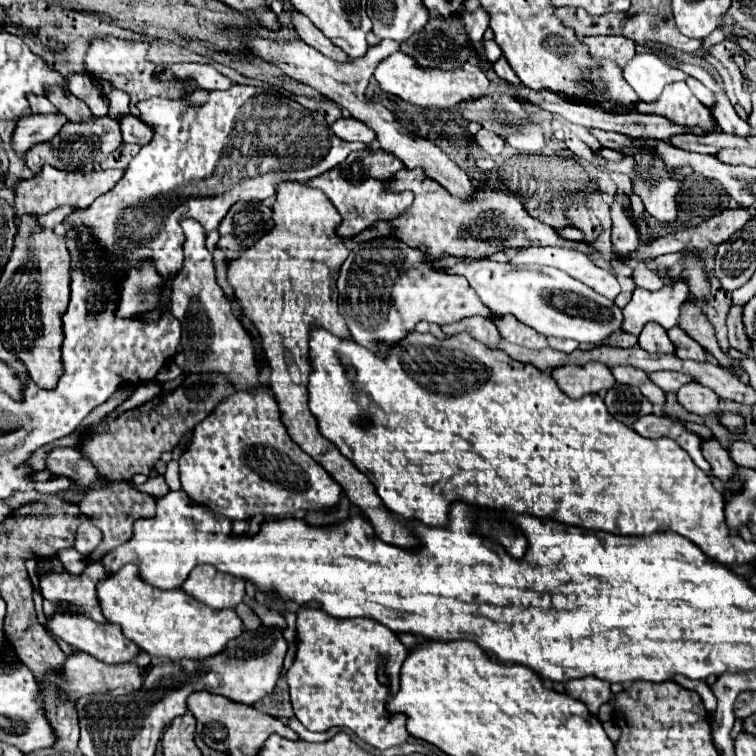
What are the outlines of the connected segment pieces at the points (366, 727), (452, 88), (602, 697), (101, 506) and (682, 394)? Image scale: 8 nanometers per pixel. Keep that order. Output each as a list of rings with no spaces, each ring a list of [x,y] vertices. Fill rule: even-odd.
[[[300,607],[298,609],[298,619],[296,619],[296,657],[294,657],[294,663],[292,663],[292,667],[286,671],[286,679],[288,679],[288,685],[290,685],[290,701],[292,701],[292,709],[294,709],[294,717],[306,727],[306,729],[310,729],[310,731],[328,731],[330,727],[348,727],[348,729],[352,729],[362,741],[366,741],[366,743],[370,743],[370,745],[374,745],[374,747],[378,747],[380,751],[384,751],[384,749],[388,749],[388,747],[392,747],[392,745],[400,745],[400,743],[404,743],[410,735],[406,733],[406,717],[404,715],[390,715],[388,711],[386,711],[386,695],[390,693],[390,687],[396,691],[398,689],[398,673],[400,673],[400,667],[402,667],[402,663],[404,663],[404,659],[406,659],[406,655],[408,655],[408,649],[400,643],[400,639],[388,629],[388,627],[382,627],[382,625],[378,625],[378,623],[374,623],[372,619],[330,619],[328,615],[324,615],[324,611],[322,609],[310,609],[310,607]],[[380,661],[386,661],[386,675],[388,675],[388,679],[390,679],[390,687],[386,689],[384,685],[380,685],[378,683],[378,675],[376,675],[376,671],[378,671],[378,665],[380,665]]]
[[[396,51],[390,57],[386,57],[374,71],[374,79],[378,83],[378,87],[392,95],[398,97],[402,101],[414,103],[418,107],[454,107],[460,103],[468,103],[474,101],[482,95],[488,93],[488,85],[490,81],[486,79],[486,75],[480,71],[478,65],[474,63],[464,63],[458,69],[452,71],[440,71],[440,69],[424,69],[420,65],[414,63],[412,57]]]
[[[594,677],[574,679],[574,681],[566,683],[566,693],[570,697],[582,701],[594,717],[598,717],[600,705],[604,705],[612,699],[610,683],[602,683],[602,679],[594,679]]]
[[[116,481],[116,483],[110,483],[108,487],[88,491],[84,501],[80,503],[80,509],[84,515],[90,515],[90,521],[96,527],[100,527],[100,531],[104,533],[102,543],[88,555],[88,561],[98,561],[102,559],[102,555],[106,555],[106,551],[112,551],[112,547],[126,543],[126,539],[130,539],[132,535],[134,519],[150,519],[150,515],[154,515],[154,507],[156,507],[154,497],[132,489],[124,481]]]
[[[696,381],[682,385],[678,389],[676,397],[678,397],[678,403],[686,411],[690,411],[690,413],[696,413],[696,415],[718,413],[718,401],[720,401],[720,397],[712,389],[700,385]]]

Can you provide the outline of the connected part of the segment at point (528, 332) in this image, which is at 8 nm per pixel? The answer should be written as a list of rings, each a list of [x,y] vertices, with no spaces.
[[[494,315],[492,317],[494,325],[498,327],[502,339],[528,347],[528,349],[546,349],[548,341],[544,335],[538,335],[532,327],[522,325],[518,319],[514,319],[514,315]]]

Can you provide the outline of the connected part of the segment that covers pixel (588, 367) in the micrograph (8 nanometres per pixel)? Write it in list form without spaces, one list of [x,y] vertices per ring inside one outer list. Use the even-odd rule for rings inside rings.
[[[590,361],[584,365],[558,365],[552,369],[552,377],[558,387],[572,399],[584,397],[588,393],[604,393],[614,387],[614,375],[604,363]]]

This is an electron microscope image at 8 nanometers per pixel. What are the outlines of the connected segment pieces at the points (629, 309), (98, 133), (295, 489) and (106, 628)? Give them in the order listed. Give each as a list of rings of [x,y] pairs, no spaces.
[[[680,279],[672,287],[662,287],[658,291],[646,291],[636,287],[632,301],[622,309],[622,331],[640,335],[646,323],[654,321],[664,329],[676,325],[680,303],[690,295],[690,287]]]
[[[94,117],[94,119],[88,119],[86,123],[68,121],[62,127],[62,131],[58,131],[58,135],[54,135],[54,139],[30,147],[30,151],[26,151],[26,155],[24,155],[24,159],[26,159],[26,165],[34,173],[42,171],[44,165],[56,167],[60,171],[92,171],[96,165],[102,165],[108,159],[108,155],[114,153],[120,145],[122,145],[120,125],[110,117]]]
[[[270,387],[254,393],[236,391],[218,403],[214,415],[194,427],[192,443],[178,459],[186,495],[232,521],[254,515],[284,517],[300,509],[334,509],[342,497],[340,485],[288,437],[278,417],[280,411]]]
[[[56,613],[54,619],[48,621],[48,629],[54,631],[58,637],[62,637],[66,643],[70,643],[72,647],[90,653],[92,657],[96,657],[102,663],[130,663],[134,661],[134,657],[140,653],[140,647],[136,647],[136,643],[132,643],[130,639],[124,637],[124,633],[120,631],[118,625],[112,623],[94,623],[92,619],[86,619],[84,615],[74,615],[74,613]]]

